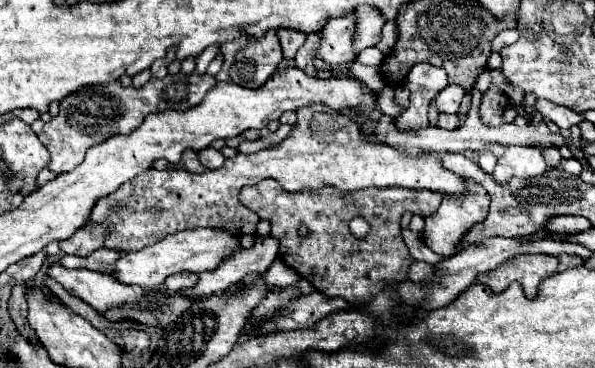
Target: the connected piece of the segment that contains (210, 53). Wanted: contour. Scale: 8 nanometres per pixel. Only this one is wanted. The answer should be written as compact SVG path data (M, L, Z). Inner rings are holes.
M213 44L213 46L205 48L205 50L197 56L197 70L199 70L199 72L205 72L207 66L209 66L209 62L215 60L217 52L219 52L219 44Z

